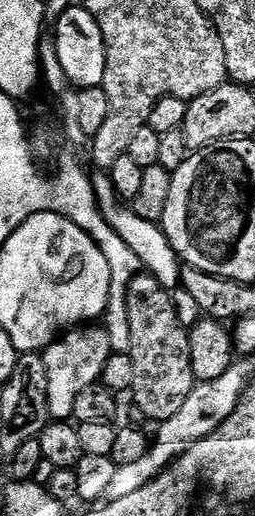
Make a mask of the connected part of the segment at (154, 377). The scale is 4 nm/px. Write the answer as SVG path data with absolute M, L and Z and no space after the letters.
M140 272L127 285L127 312L129 314L129 344L131 345L131 363L133 364L133 384L130 397L135 397L135 406L152 424L169 420L184 406L189 392L195 387L193 360L189 357L189 330L183 326L177 316L172 291L165 290L152 274Z

